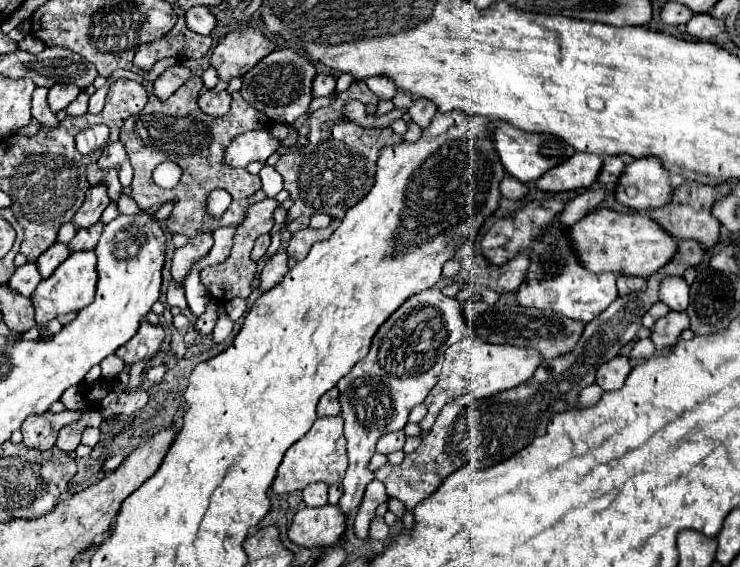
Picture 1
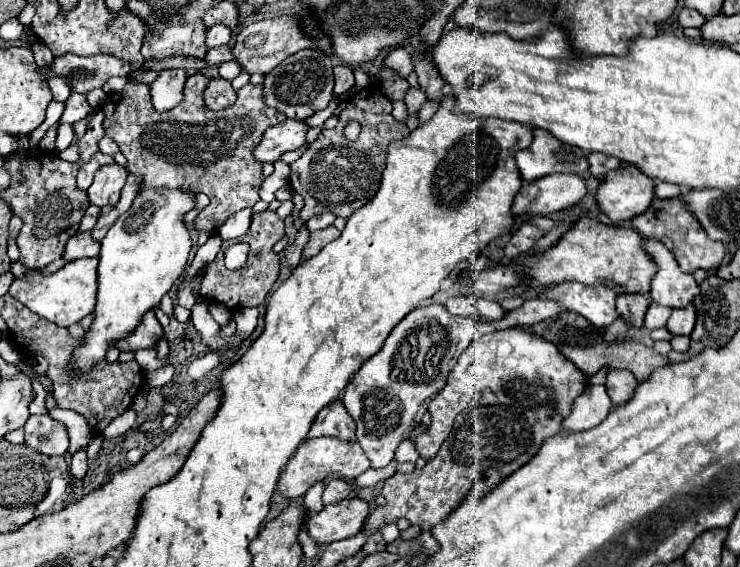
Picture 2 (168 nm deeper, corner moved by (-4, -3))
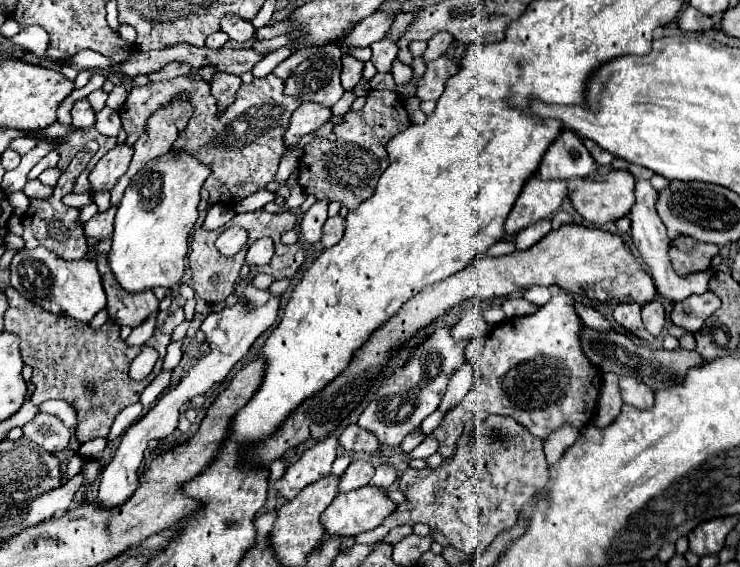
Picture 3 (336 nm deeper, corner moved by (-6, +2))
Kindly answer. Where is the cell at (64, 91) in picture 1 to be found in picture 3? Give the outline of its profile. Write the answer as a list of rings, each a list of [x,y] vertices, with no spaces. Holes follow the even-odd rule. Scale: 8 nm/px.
[[[81,98],[73,104],[73,110],[71,110],[71,116],[73,116],[73,126],[75,128],[91,128],[93,122],[95,122],[95,112],[93,108],[89,106],[87,98]]]

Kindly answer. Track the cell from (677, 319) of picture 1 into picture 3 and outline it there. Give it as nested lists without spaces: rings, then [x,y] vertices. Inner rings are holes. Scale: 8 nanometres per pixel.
[[[705,292],[701,296],[689,296],[673,306],[669,318],[675,326],[681,326],[689,332],[697,332],[707,316],[719,308],[719,298],[713,292]]]

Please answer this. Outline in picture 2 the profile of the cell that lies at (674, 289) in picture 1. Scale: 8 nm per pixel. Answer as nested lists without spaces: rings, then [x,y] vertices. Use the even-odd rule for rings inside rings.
[[[647,237],[643,241],[643,249],[651,259],[655,259],[657,265],[657,273],[651,281],[651,291],[649,291],[651,299],[665,307],[689,305],[699,293],[699,285],[695,283],[693,275],[683,273],[675,257],[669,253],[669,249],[661,247],[659,241]]]

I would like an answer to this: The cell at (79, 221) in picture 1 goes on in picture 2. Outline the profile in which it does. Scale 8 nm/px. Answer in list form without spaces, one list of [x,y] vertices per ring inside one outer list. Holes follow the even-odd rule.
[[[117,163],[103,165],[97,169],[91,187],[87,189],[87,197],[93,205],[103,207],[103,205],[115,205],[121,197],[121,189],[127,181],[129,171]]]

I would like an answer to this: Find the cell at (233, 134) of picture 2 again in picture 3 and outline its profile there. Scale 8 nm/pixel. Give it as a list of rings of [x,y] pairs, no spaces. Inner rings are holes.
[[[193,74],[179,76],[171,82],[149,82],[145,86],[133,88],[123,104],[123,110],[119,110],[123,130],[127,132],[125,144],[131,146],[135,140],[139,140],[139,136],[145,132],[147,120],[179,98],[179,92],[193,106],[193,116],[187,128],[179,132],[171,152],[187,152],[211,168],[211,176],[205,180],[205,188],[211,194],[209,208],[215,204],[231,204],[233,200],[239,204],[247,196],[265,190],[267,184],[275,178],[279,158],[285,152],[281,136],[289,124],[291,114],[299,106],[297,100],[283,96],[283,80],[269,74],[265,78],[253,78],[251,84],[242,83],[237,90],[235,104],[231,104],[219,116],[217,104],[209,92],[209,84],[195,78]]]

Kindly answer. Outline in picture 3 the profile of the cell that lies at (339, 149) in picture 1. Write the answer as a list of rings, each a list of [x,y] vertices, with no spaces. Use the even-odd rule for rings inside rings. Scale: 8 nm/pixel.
[[[369,90],[365,106],[359,112],[347,112],[343,122],[337,124],[337,140],[315,138],[305,146],[299,160],[299,186],[317,200],[341,202],[349,210],[355,210],[375,192],[377,180],[389,166],[385,152],[387,140],[411,126],[403,108],[405,104],[397,92]]]

